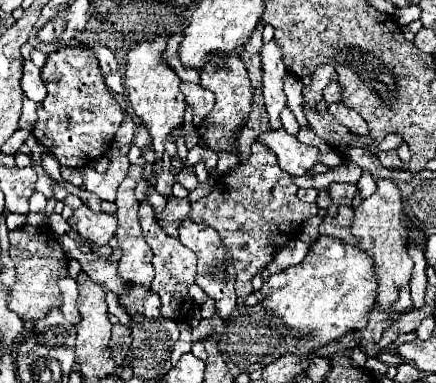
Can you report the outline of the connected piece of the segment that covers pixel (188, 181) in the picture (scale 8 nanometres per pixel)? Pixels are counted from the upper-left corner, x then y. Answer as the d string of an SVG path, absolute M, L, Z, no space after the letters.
M183 167L181 173L177 175L177 181L179 181L185 189L189 189L189 191L199 185L199 181L197 181L197 177L195 177L195 173L193 173L193 167Z

